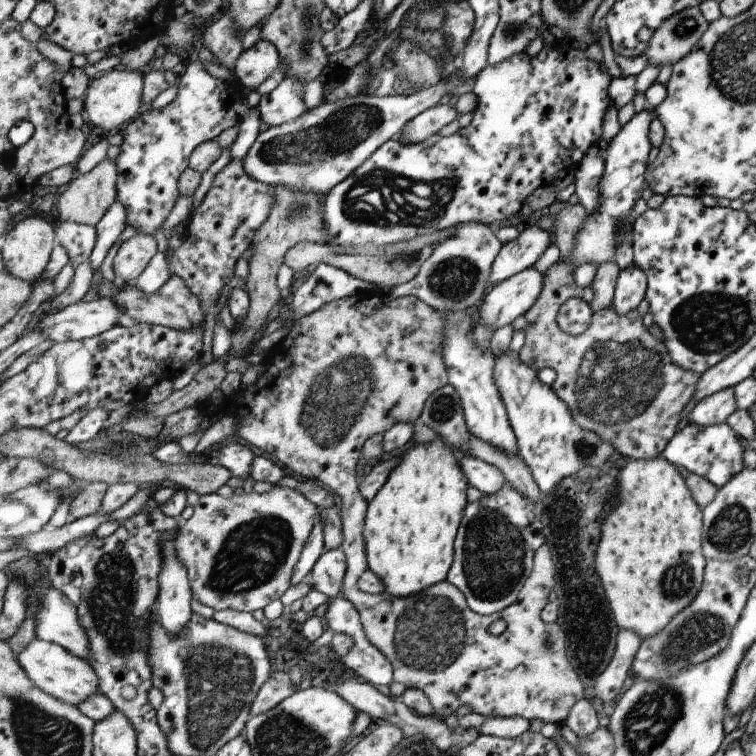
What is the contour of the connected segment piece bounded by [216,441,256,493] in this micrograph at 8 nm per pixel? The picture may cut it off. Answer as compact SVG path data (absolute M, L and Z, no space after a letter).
M231 442L231 444L216 445L218 448L218 459L220 464L226 466L231 470L234 478L242 481L241 488L244 492L253 492L253 476L251 476L251 468L253 468L253 460L255 454L251 448L243 446L238 442Z

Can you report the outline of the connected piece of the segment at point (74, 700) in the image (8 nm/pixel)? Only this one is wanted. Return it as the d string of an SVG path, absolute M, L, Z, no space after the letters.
M36 637L21 650L18 660L41 690L45 690L47 694L53 695L53 698L69 702L73 706L79 706L81 702L85 702L87 698L91 698L100 690L100 678L93 665L88 660L71 654L65 650L65 647L55 642Z

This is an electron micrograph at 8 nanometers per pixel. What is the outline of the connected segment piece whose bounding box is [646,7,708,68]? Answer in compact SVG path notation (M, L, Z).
M697 7L681 10L653 34L647 50L649 65L669 66L683 58L707 28L708 22Z

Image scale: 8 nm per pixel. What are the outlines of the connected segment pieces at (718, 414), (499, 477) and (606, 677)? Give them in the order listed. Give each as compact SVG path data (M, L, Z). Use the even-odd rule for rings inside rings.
M725 388L709 394L697 401L693 409L688 413L689 425L706 427L725 423L725 418L737 410L733 388Z
M460 456L461 466L464 467L465 474L471 486L476 487L485 495L494 495L505 488L508 483L504 471L500 467L493 466L480 458L469 458L469 456Z
M620 628L617 634L615 656L607 670L595 680L596 695L603 702L611 702L621 696L625 680L632 675L632 666L642 644L642 638L633 632Z

